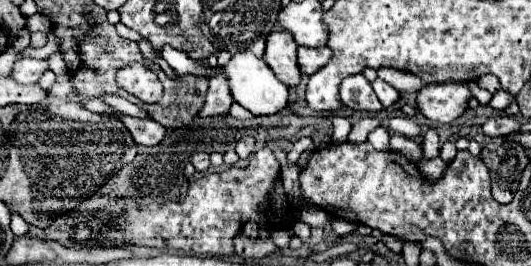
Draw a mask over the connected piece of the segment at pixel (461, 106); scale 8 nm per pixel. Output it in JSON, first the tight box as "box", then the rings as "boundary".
{"box":[417,82,471,124],"boundary":[[[463,82],[429,84],[417,94],[417,106],[425,118],[439,124],[451,124],[465,112],[469,98],[471,92]]]}

